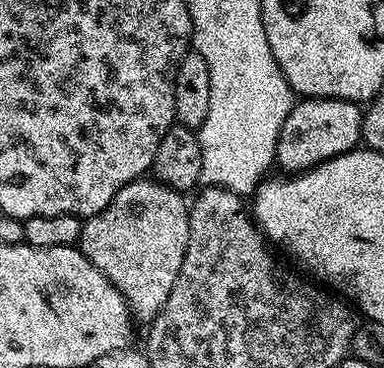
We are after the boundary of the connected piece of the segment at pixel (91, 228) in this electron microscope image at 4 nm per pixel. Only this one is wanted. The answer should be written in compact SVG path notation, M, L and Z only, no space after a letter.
M140 179L121 187L109 207L83 221L77 247L127 300L136 322L154 321L177 283L189 247L188 208L188 198L176 189L154 179Z

